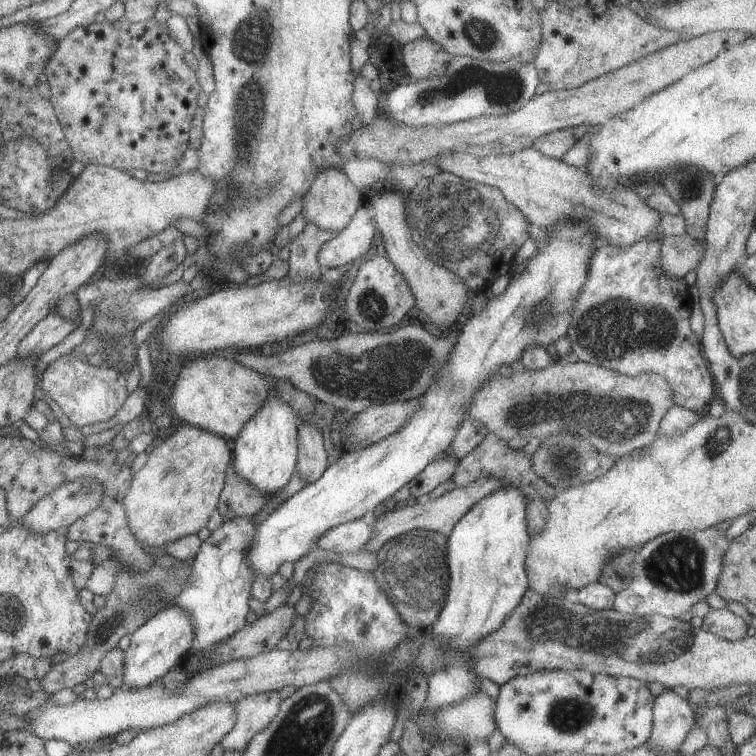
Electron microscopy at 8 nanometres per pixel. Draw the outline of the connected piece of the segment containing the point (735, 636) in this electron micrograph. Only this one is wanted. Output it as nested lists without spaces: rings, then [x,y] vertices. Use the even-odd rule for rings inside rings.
[[[710,609],[700,626],[703,630],[728,641],[741,640],[747,637],[747,625],[741,617],[723,609]]]

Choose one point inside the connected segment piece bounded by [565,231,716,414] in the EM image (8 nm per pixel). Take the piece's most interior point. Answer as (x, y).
(629, 316)

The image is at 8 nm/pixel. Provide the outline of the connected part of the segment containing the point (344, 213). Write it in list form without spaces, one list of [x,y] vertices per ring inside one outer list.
[[[337,167],[319,170],[301,201],[303,204],[301,213],[307,223],[316,224],[317,227],[326,231],[337,232],[349,224],[353,213],[362,203],[358,188],[353,186],[353,183],[343,174],[342,169]]]

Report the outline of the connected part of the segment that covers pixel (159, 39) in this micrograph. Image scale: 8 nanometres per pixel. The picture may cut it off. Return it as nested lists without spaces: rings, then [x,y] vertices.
[[[125,15],[113,22],[101,21],[89,23],[71,30],[59,40],[55,52],[52,53],[48,63],[45,65],[44,74],[50,86],[49,102],[54,110],[55,118],[61,125],[64,137],[69,143],[71,154],[74,160],[83,165],[105,165],[119,170],[129,171],[131,168],[140,168],[147,173],[168,172],[173,174],[183,158],[183,152],[189,148],[189,130],[191,130],[191,120],[197,110],[197,96],[201,92],[200,84],[196,79],[194,69],[187,66],[183,61],[185,52],[177,42],[173,41],[168,33],[166,21],[157,21],[153,17],[144,21],[132,23]]]

